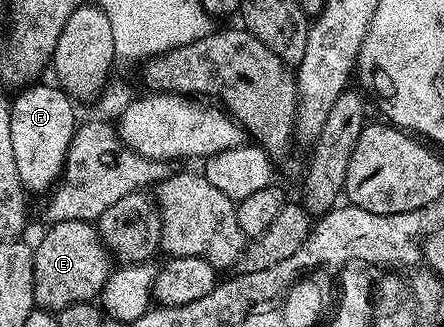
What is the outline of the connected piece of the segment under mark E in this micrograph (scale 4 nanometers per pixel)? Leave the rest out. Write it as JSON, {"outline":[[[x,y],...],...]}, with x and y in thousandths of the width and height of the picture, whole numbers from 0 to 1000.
{"outline":[[[126,676],[110,691],[113,703],[77,749],[77,927],[88,945],[128,951],[144,939],[162,939],[162,927],[212,920],[203,896],[221,908],[212,884],[225,896],[234,865],[252,832],[252,777],[230,737],[218,697],[198,676]]]}

